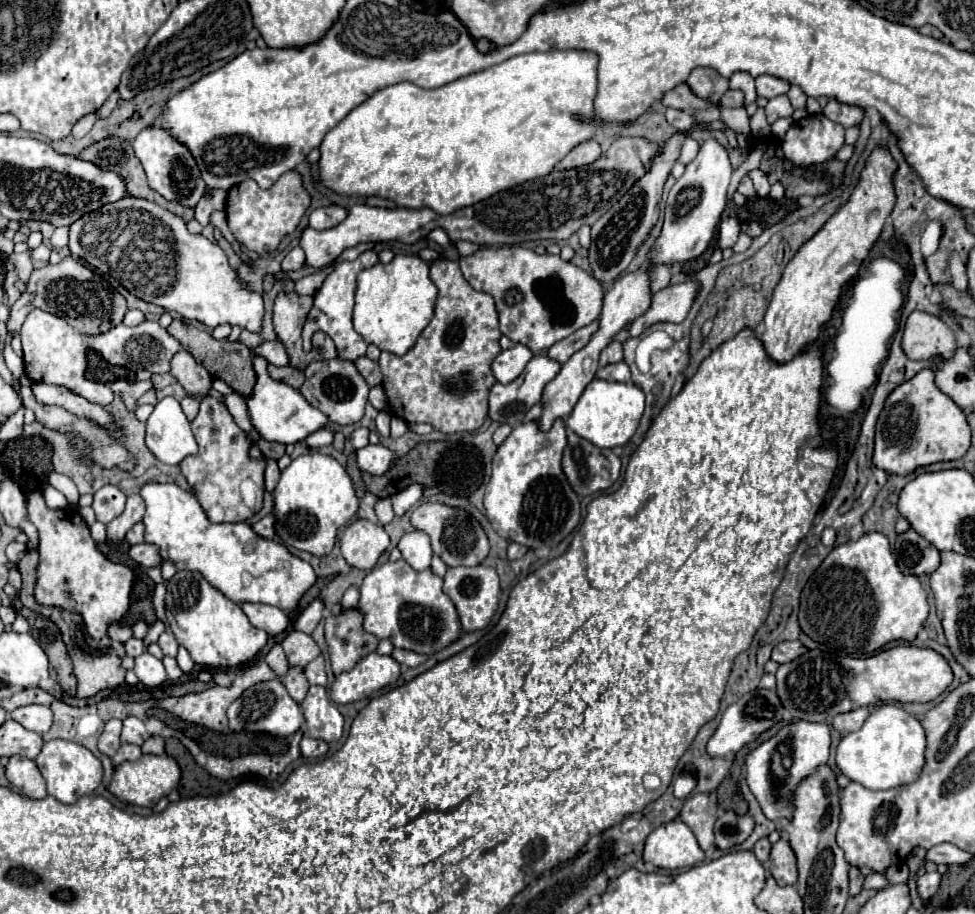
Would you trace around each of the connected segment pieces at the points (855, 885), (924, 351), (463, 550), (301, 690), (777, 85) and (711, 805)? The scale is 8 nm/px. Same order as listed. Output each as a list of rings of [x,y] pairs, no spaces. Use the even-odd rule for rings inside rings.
[[[851,867],[849,869],[849,895],[855,897],[863,887],[863,875],[859,873],[857,867]]]
[[[913,311],[907,319],[903,343],[905,355],[917,361],[947,361],[957,351],[953,329],[937,315]]]
[[[427,501],[427,503],[419,505],[417,509],[413,509],[409,521],[411,521],[411,525],[415,529],[425,531],[431,537],[433,553],[439,555],[449,567],[459,567],[459,565],[475,567],[489,553],[489,541],[487,541],[487,535],[485,535],[483,527],[479,525],[479,521],[475,517],[471,517],[463,509],[449,507],[445,503],[431,503],[431,501]]]
[[[291,667],[289,673],[287,673],[287,677],[281,677],[281,681],[283,681],[283,685],[287,687],[289,695],[291,695],[297,703],[301,703],[301,701],[305,699],[307,689],[309,689],[309,683],[307,683],[303,671],[293,671],[293,667]]]
[[[761,75],[755,79],[755,87],[757,87],[757,95],[759,97],[767,97],[773,99],[777,95],[783,95],[789,91],[789,83],[785,79],[779,77],[771,77],[771,75]]]
[[[697,793],[685,799],[685,805],[681,809],[679,819],[689,825],[689,829],[695,833],[697,843],[703,851],[707,851],[709,847],[715,847],[715,839],[713,839],[713,825],[717,819],[717,797],[715,793]]]

